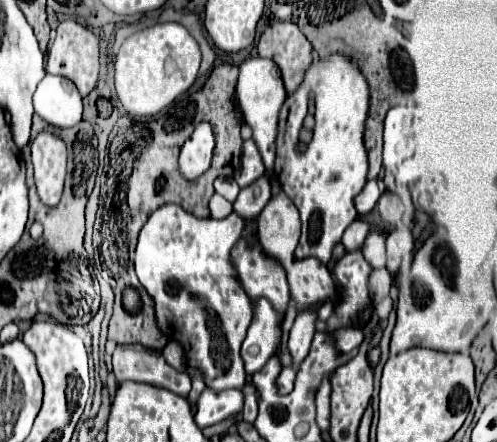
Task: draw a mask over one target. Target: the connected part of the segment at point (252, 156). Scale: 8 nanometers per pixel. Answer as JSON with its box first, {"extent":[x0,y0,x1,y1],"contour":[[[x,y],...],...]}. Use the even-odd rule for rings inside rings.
{"extent":[237,139,265,187],"contour":[[[253,139],[243,143],[243,159],[241,159],[241,175],[237,177],[237,183],[241,187],[251,185],[255,179],[259,179],[265,173],[265,165],[263,159],[257,151],[257,145],[253,143]]]}

